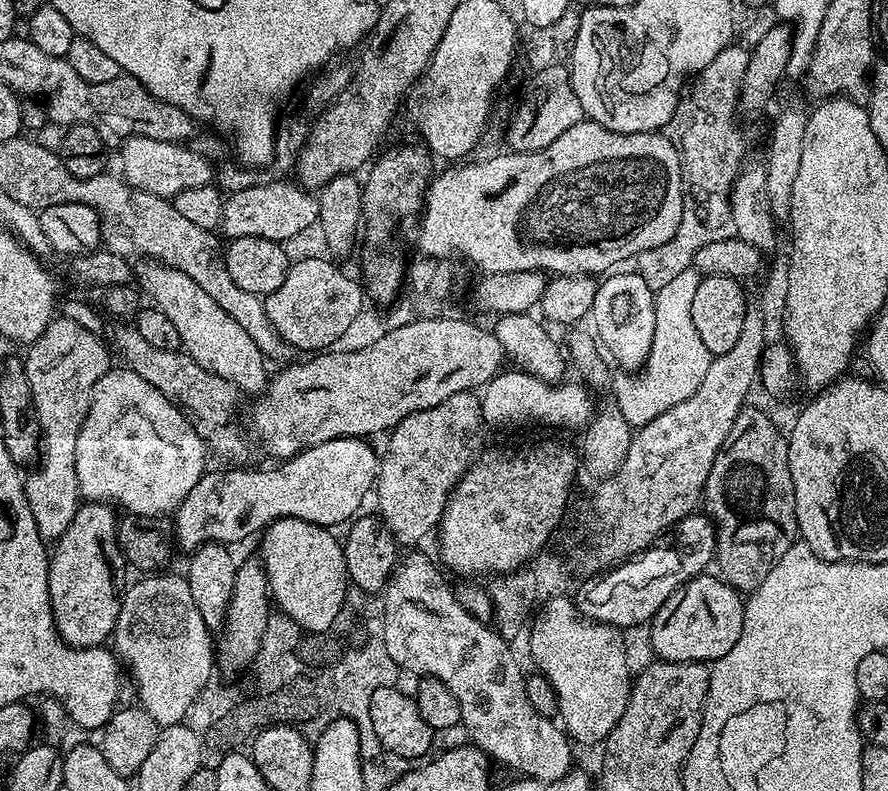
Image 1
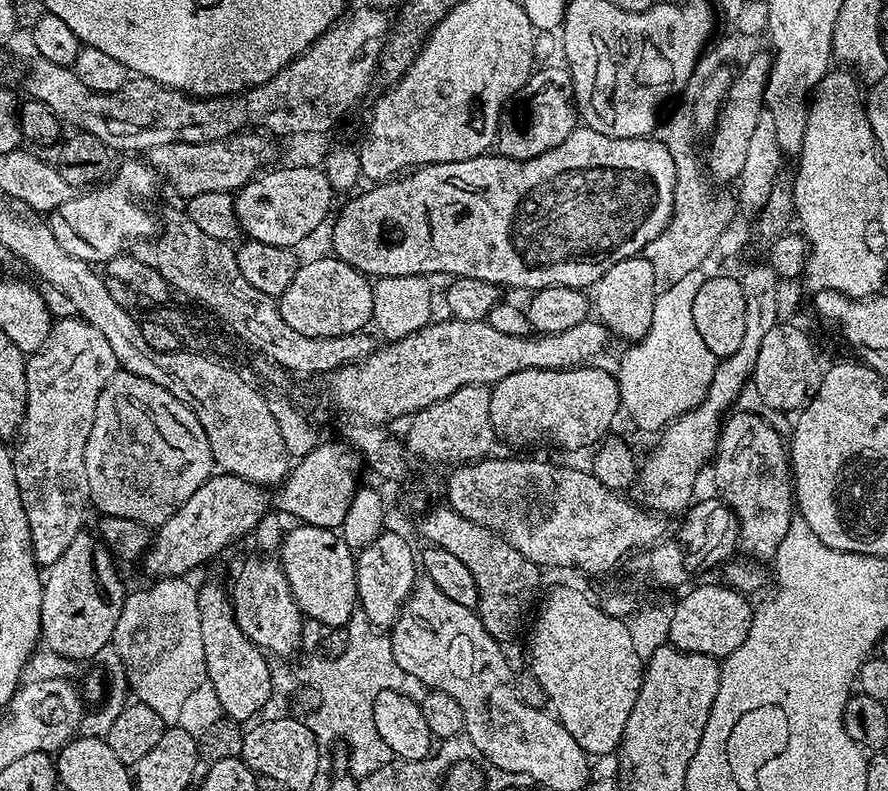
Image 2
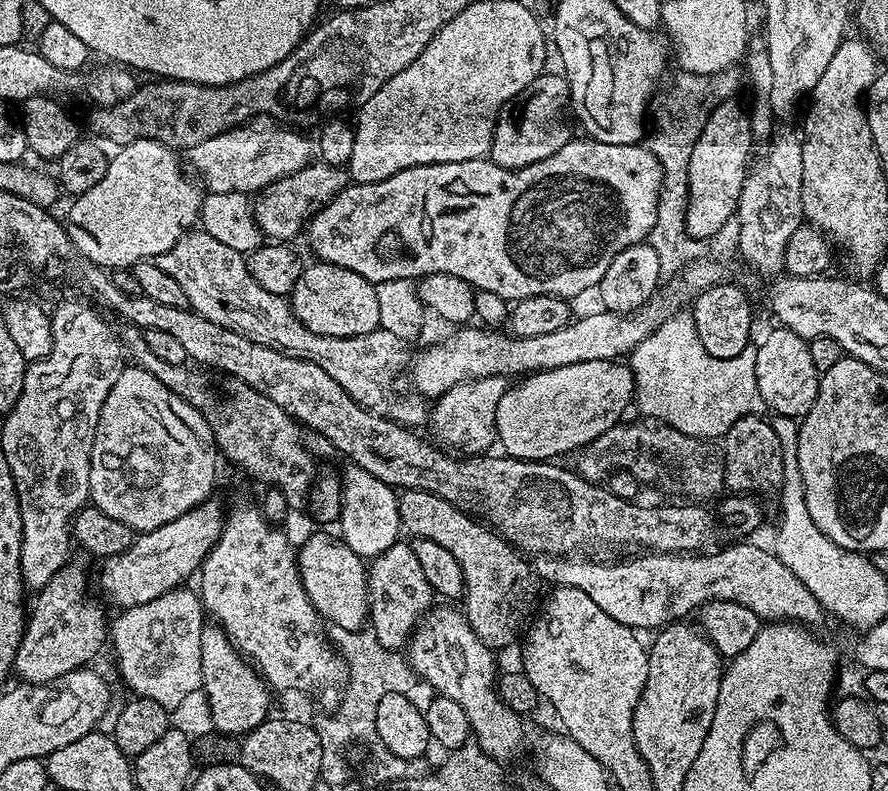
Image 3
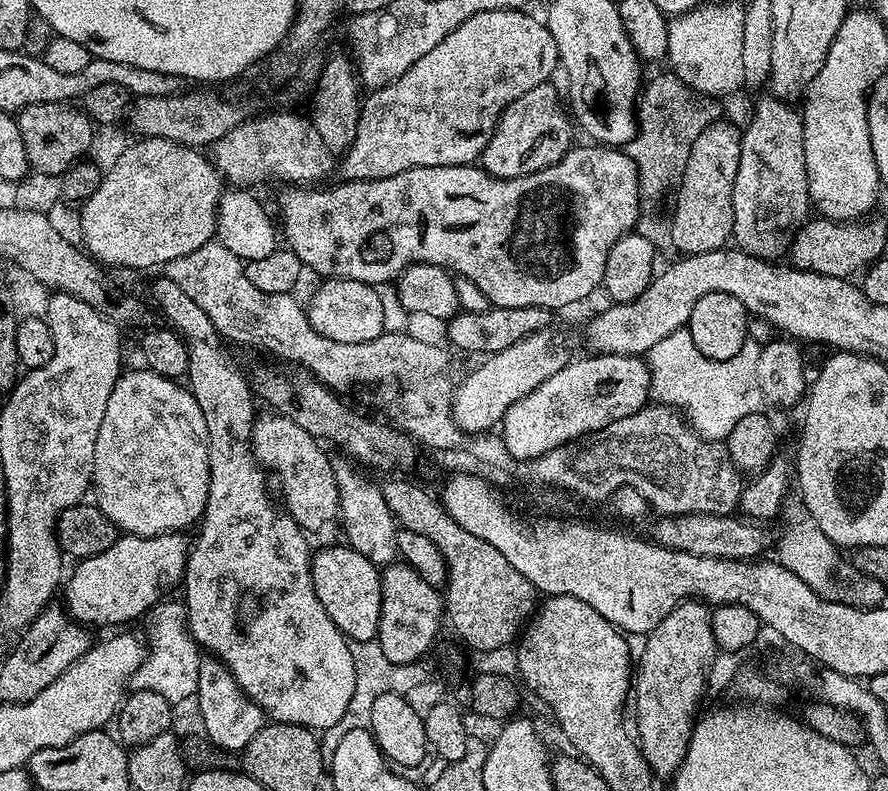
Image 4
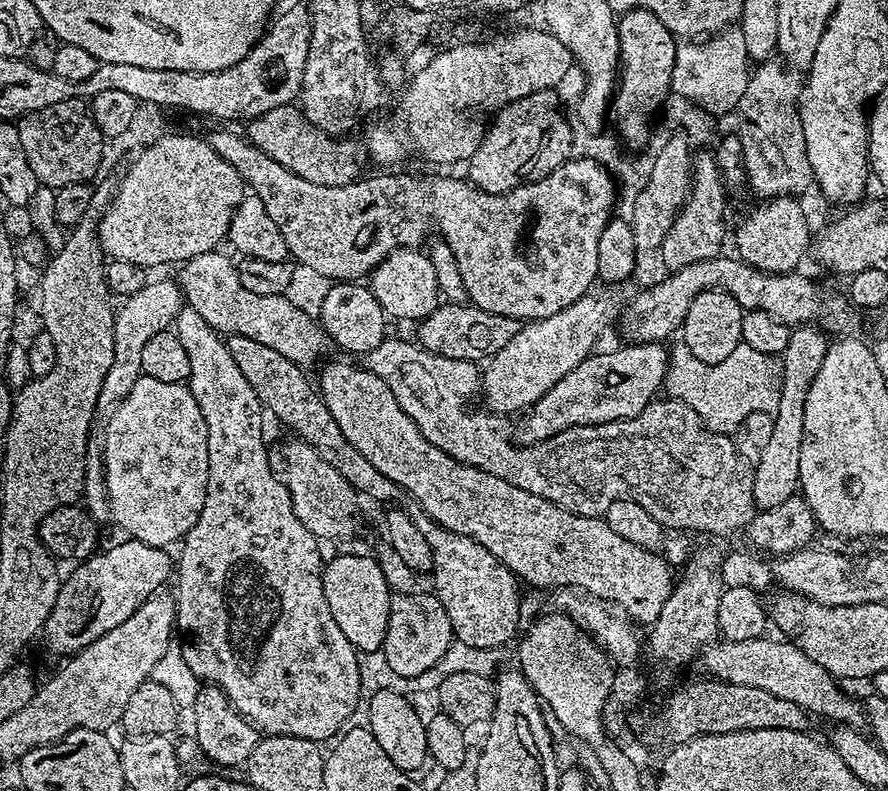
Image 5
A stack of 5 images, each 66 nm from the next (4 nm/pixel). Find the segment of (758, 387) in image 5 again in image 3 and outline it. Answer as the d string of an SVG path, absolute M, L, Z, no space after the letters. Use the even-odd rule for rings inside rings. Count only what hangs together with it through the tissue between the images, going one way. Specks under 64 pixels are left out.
M677 310L666 317L662 326L658 326L658 330L654 330L654 334L650 334L650 338L646 338L646 342L639 344L631 354L630 367L636 383L635 411L640 411L644 415L641 417L649 421L677 428L679 432L693 436L695 440L719 441L730 430L730 426L734 426L734 422L753 411L752 403L757 403L755 354L755 347L749 346L733 360L714 358L714 354L710 354L706 346L702 346L702 338L698 338L698 326L694 326L691 311Z

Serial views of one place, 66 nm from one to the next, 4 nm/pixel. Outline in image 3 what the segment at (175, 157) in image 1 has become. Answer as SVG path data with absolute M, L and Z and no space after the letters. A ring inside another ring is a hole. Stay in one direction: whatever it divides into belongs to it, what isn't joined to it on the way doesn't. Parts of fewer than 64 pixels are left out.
M258 116L239 128L226 130L226 134L210 138L210 142L198 142L198 146L187 149L186 164L193 173L196 171L200 175L199 183L208 192L259 194L278 178L313 163L314 144L304 136L307 135L303 131L277 124L268 116Z

